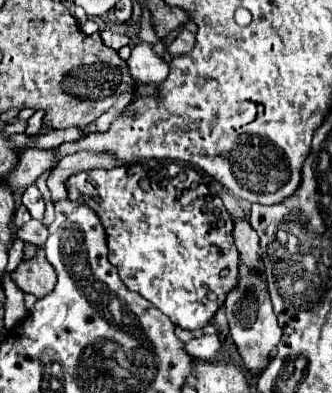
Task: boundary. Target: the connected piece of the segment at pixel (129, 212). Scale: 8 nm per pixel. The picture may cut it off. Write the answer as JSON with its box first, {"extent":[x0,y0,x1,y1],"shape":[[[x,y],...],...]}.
{"extent":[69,164,241,330],"shape":[[[121,164],[111,170],[91,170],[69,178],[69,200],[83,196],[83,204],[91,206],[101,218],[109,234],[109,262],[119,270],[129,290],[139,292],[153,302],[173,324],[185,330],[207,326],[225,298],[239,284],[241,254],[233,244],[233,218],[225,210],[221,198],[211,194],[203,174],[181,164]]]}

